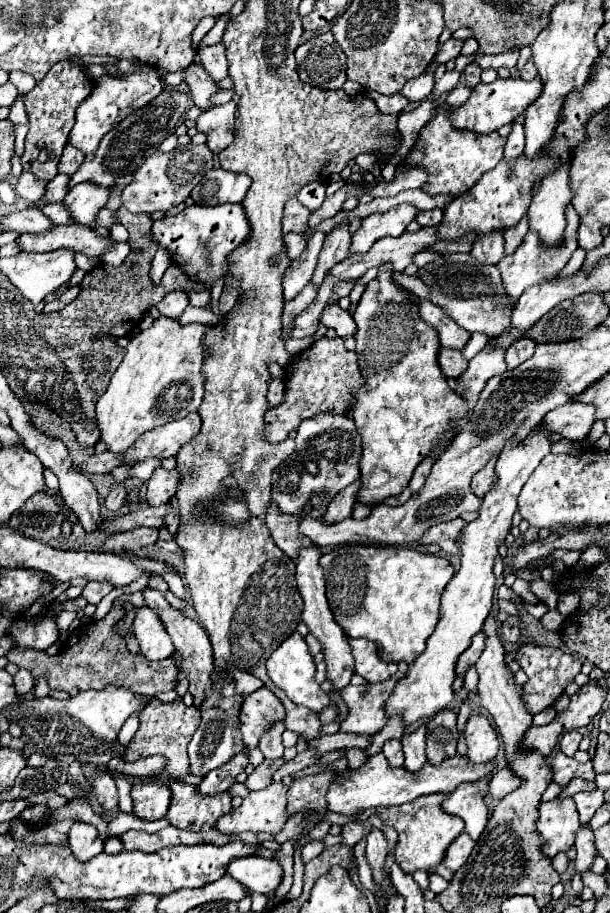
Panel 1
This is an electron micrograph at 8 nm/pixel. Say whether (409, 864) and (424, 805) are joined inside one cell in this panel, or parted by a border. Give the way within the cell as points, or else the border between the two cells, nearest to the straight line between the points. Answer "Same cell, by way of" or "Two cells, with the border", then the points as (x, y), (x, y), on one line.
Same cell, by way of (427, 835)

